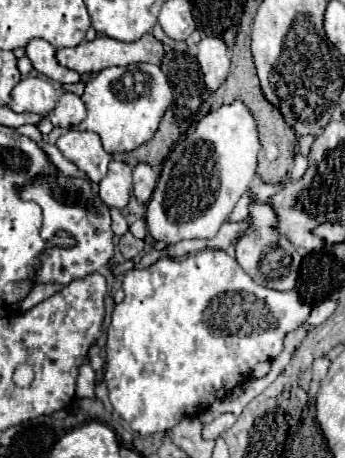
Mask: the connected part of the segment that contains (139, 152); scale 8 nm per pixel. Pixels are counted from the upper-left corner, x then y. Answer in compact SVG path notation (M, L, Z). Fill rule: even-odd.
M168 51L168 53L164 55L164 59L162 59L162 71L164 71L164 75L168 77L168 81L170 81L170 85L172 85L174 101L172 101L172 105L168 107L166 115L162 117L160 127L158 127L156 135L152 137L152 145L150 145L150 141L148 141L148 143L144 143L142 147L138 147L136 151L112 155L114 159L120 159L120 161L128 163L130 167L138 165L140 161L150 163L150 165L154 165L154 167L162 165L164 159L168 157L172 145L174 145L174 143L180 139L180 135L194 123L196 111L198 111L198 107L202 105L202 95L204 95L206 89L204 89L204 81L202 81L202 73L200 73L200 67L198 67L198 63L196 63L196 57L192 57L190 53L172 53L172 51Z

